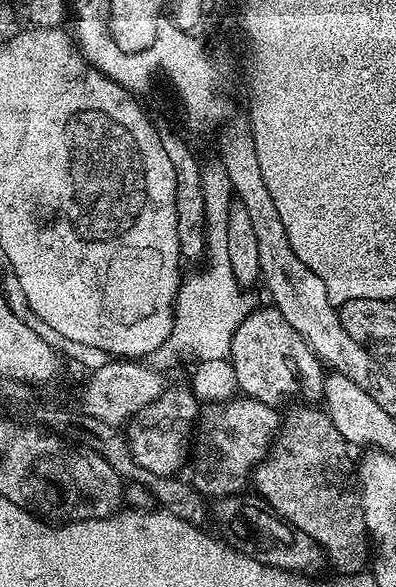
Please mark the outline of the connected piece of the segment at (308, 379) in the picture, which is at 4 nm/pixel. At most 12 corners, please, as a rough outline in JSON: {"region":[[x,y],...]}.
{"region":[[273,306],[232,334],[238,391],[323,399],[324,365]]}

